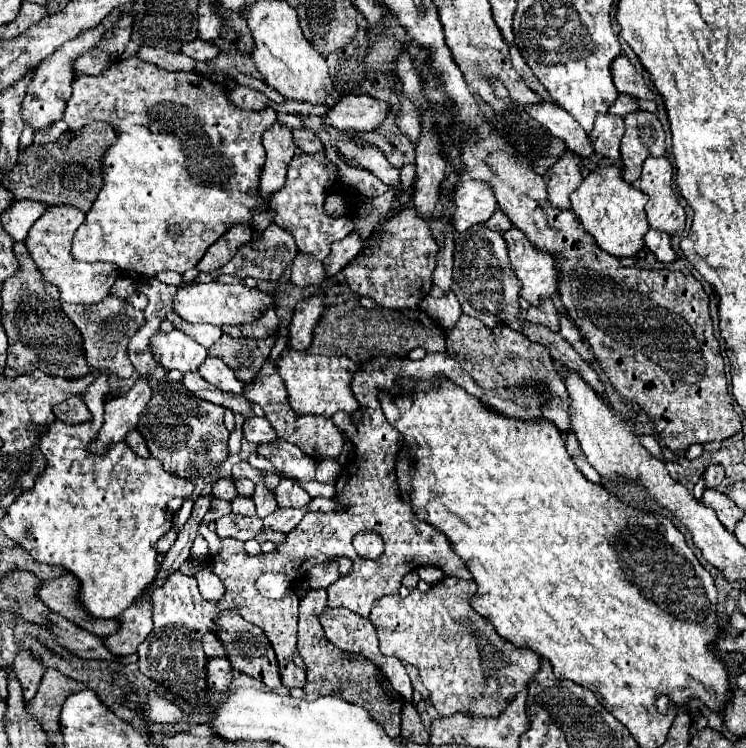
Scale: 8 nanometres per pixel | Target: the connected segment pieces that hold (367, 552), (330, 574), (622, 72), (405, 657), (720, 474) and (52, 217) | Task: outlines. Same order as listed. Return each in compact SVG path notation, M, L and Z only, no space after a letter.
M358 533L358 537L354 537L354 549L362 557L378 559L384 551L384 545L382 545L382 539L378 539L376 533Z
M332 563L330 567L316 565L308 573L308 585L310 585L310 589L328 589L338 577L340 577L340 573L338 573L338 565L336 563Z
M620 53L612 65L610 65L610 73L614 79L614 85L620 93L628 93L636 99L652 99L654 93L646 87L642 75L636 71L636 67L628 61L628 57L624 53Z
M444 577L442 581L434 583L430 591L422 593L412 589L408 597L400 595L384 595L380 597L370 613L370 621L374 623L380 635L380 653L394 655L400 661L408 661L418 667L422 683L430 691L432 703L436 711L444 717L450 717L458 711L470 715L498 715L504 709L504 703L510 701L528 681L534 677L540 665L540 657L530 651L528 647L510 645L504 637L496 633L492 623L480 617L468 603L468 593L474 593L474 581Z
M714 463L714 465L706 467L704 479L706 479L706 487L716 487L716 485L720 485L722 479L724 479L724 467L722 467L720 463Z
M50 205L46 213L30 227L24 243L26 249L30 251L34 263L38 265L40 273L54 283L60 289L60 299L66 303L84 303L84 305L94 305L100 303L102 297L110 295L110 287L118 279L118 267L110 263L84 263L76 261L70 255L70 245L74 231L80 227L84 221L84 211L72 205Z

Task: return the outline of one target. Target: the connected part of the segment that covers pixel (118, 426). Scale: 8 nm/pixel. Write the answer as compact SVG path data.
M148 375L138 377L128 393L112 397L104 409L104 429L98 433L98 445L90 445L90 449L94 449L94 453L104 453L110 441L124 441L126 433L138 425L140 413L148 405L150 397L152 387Z

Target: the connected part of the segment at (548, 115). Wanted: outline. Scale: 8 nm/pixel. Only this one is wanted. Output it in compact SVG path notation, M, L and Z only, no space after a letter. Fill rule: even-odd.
M542 103L542 105L530 105L530 109L526 111L532 119L542 123L554 137L562 139L568 145L568 149L574 149L574 153L578 153L580 157L590 157L594 153L588 133L562 107L554 103Z

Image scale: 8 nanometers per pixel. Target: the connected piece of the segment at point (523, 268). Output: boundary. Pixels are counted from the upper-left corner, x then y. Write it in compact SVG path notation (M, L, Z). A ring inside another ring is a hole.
M516 227L502 233L502 237L508 245L512 269L522 283L520 295L530 305L538 305L540 297L554 295L558 289L554 259L542 249L536 249L534 243L530 243L528 237Z

